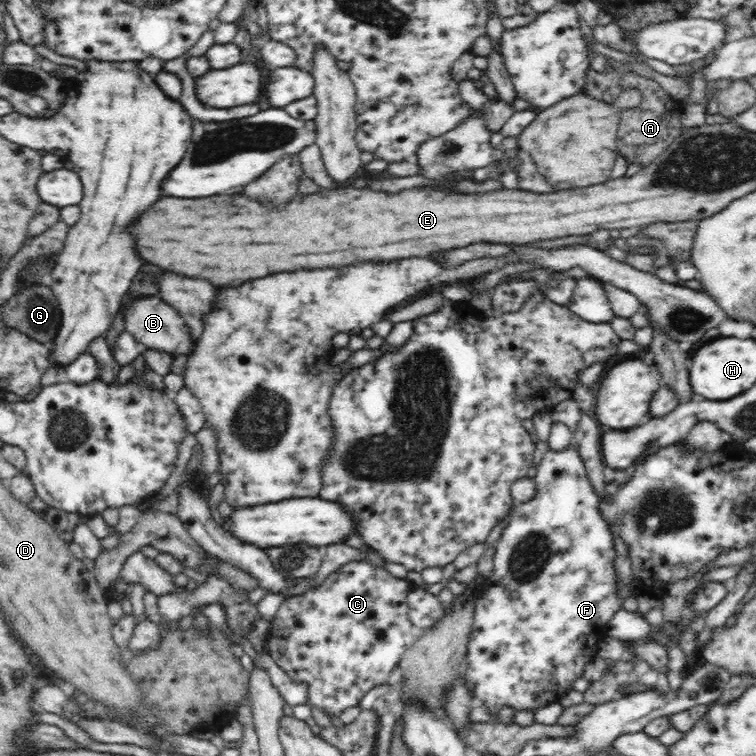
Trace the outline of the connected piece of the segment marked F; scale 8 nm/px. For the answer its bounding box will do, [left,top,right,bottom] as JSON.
[464,443,622,721]

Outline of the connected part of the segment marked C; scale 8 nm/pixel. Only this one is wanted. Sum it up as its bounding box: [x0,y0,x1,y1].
[265,561,415,716]

